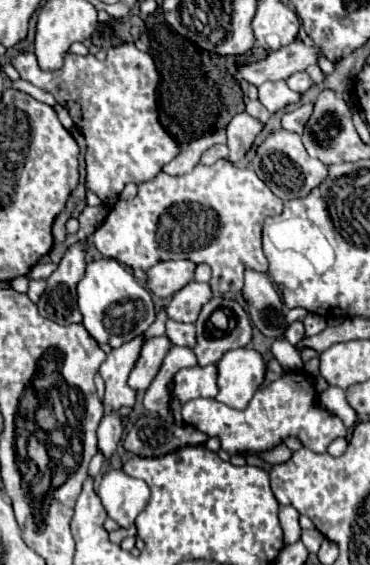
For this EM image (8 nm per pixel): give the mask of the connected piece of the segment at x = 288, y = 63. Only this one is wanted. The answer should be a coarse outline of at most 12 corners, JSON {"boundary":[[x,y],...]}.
{"boundary":[[292,41],[266,59],[238,65],[234,79],[280,81],[318,61],[318,51]]}

